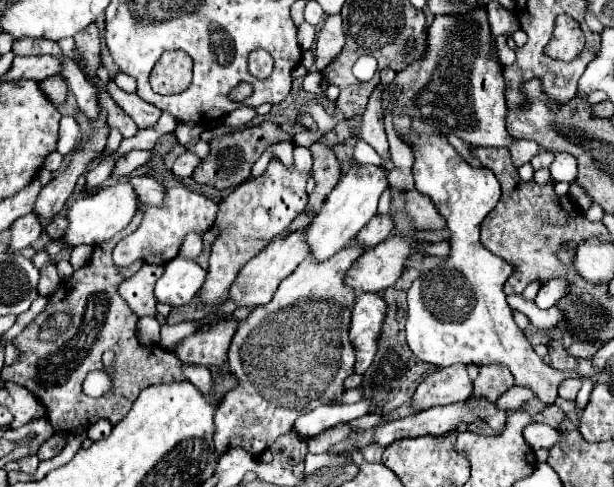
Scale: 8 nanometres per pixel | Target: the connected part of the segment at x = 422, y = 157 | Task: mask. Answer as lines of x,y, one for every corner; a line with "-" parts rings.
416,132
416,140
410,142
410,148
416,158
412,168
416,190
434,200
452,232
448,262
418,276
408,290
406,334
410,350
420,360
438,368
454,364
506,366
512,372
516,386
530,388
542,404
554,404
562,380
582,377
573,371
560,372
546,366
532,350
528,338
516,326
504,294
504,284
514,272
514,266
490,254
480,242
480,224
498,204
500,182
492,170
472,168
440,132

